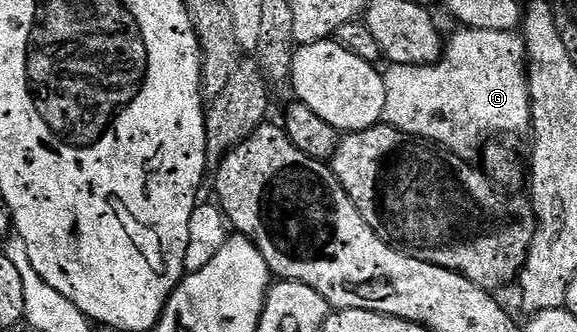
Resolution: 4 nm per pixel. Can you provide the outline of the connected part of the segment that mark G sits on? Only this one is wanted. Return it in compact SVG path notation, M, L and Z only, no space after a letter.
M463 27L462 32L458 32L454 37L449 37L442 53L442 59L437 64L390 64L384 72L384 110L382 120L390 124L393 128L400 129L410 136L417 136L423 142L433 142L451 152L461 156L462 159L473 161L474 155L478 152L478 143L485 138L489 132L507 132L510 136L527 135L531 127L530 122L530 81L526 79L526 43L522 41L521 35L517 31L497 32L496 30L476 30L475 28Z

